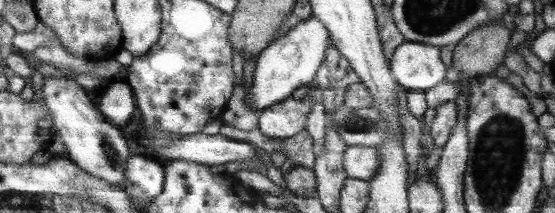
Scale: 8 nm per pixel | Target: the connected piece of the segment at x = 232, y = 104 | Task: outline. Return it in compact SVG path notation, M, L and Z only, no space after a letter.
M242 76L240 82L235 84L235 94L227 101L227 110L222 117L222 122L226 126L233 126L245 132L259 129L260 117L251 110L246 103L245 77Z

